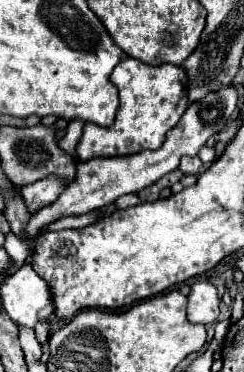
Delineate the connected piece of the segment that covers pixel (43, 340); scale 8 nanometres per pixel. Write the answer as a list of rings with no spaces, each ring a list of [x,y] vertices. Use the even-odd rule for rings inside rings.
[[[37,320],[37,324],[35,324],[35,334],[37,334],[37,340],[39,340],[41,346],[47,344],[47,340],[49,340],[49,332],[51,332],[49,320]]]

